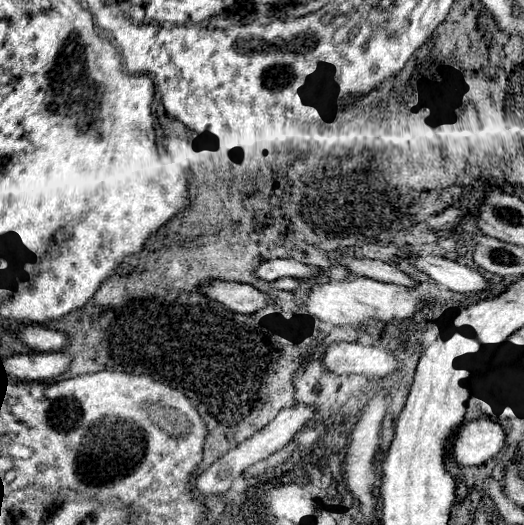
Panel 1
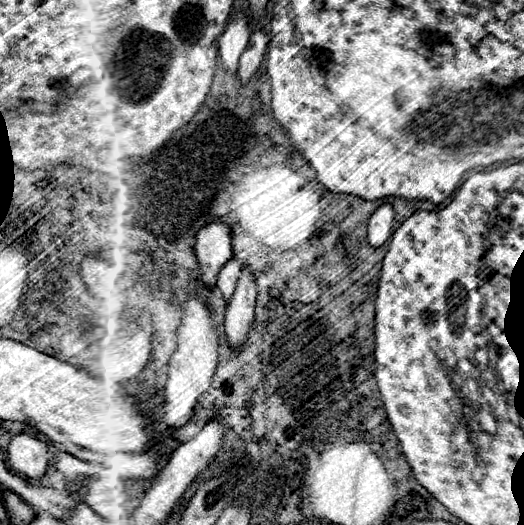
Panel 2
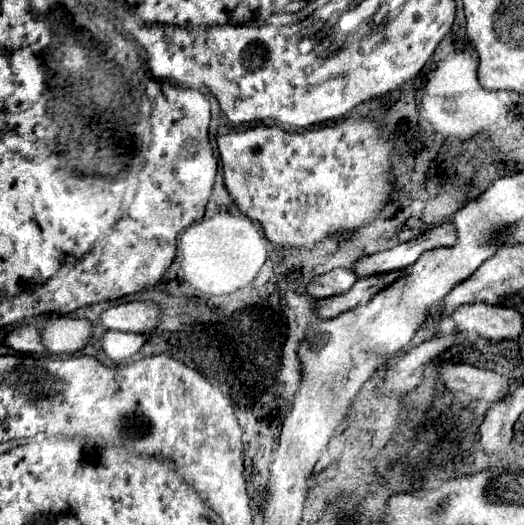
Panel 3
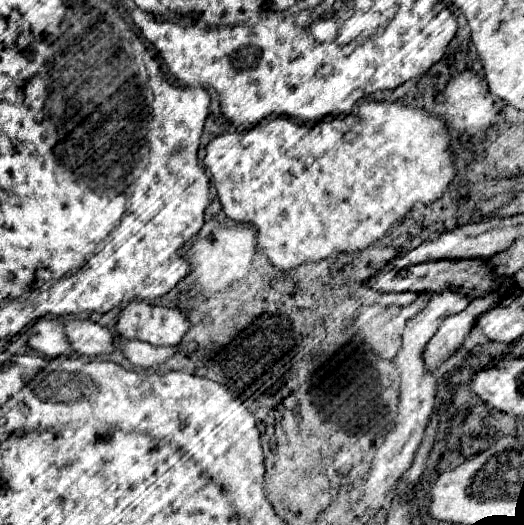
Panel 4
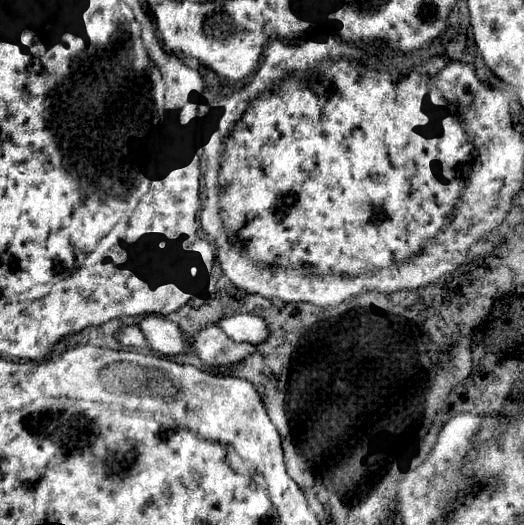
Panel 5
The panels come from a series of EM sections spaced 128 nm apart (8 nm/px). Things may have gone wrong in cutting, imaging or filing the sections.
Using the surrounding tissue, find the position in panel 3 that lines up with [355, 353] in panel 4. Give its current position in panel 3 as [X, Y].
[353, 354]

